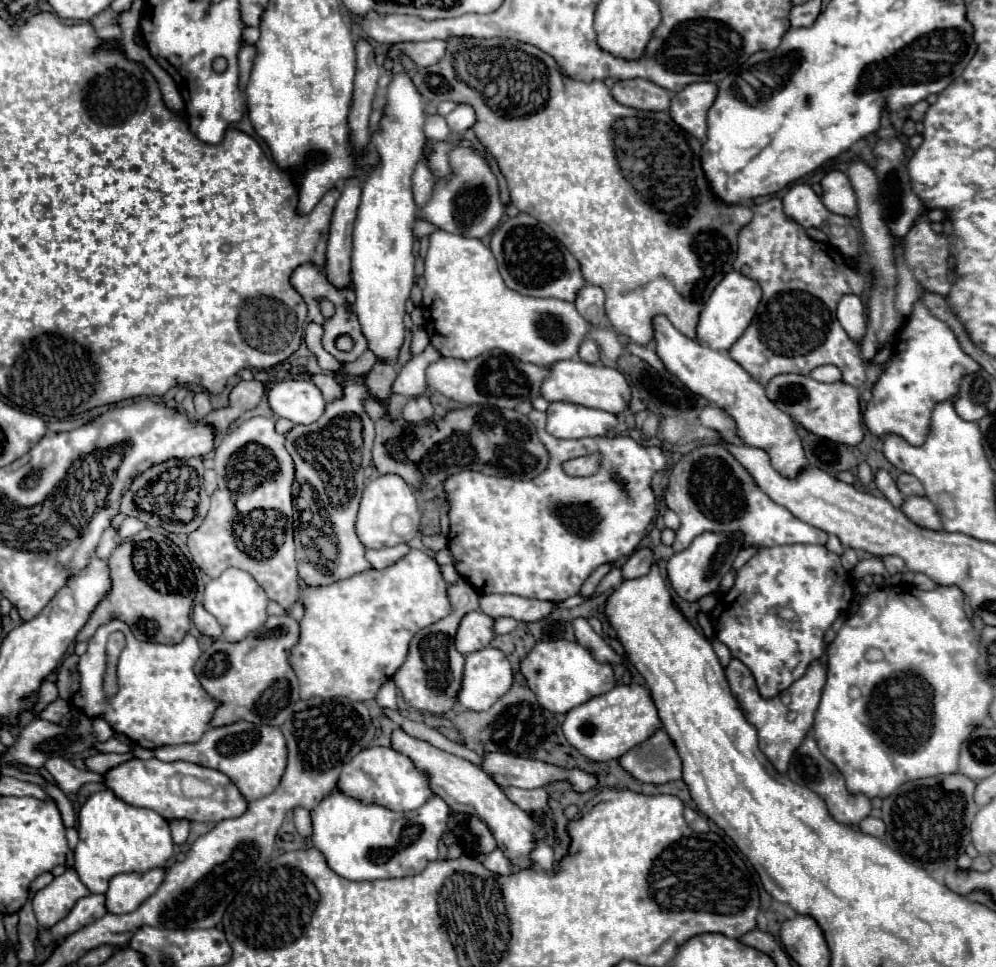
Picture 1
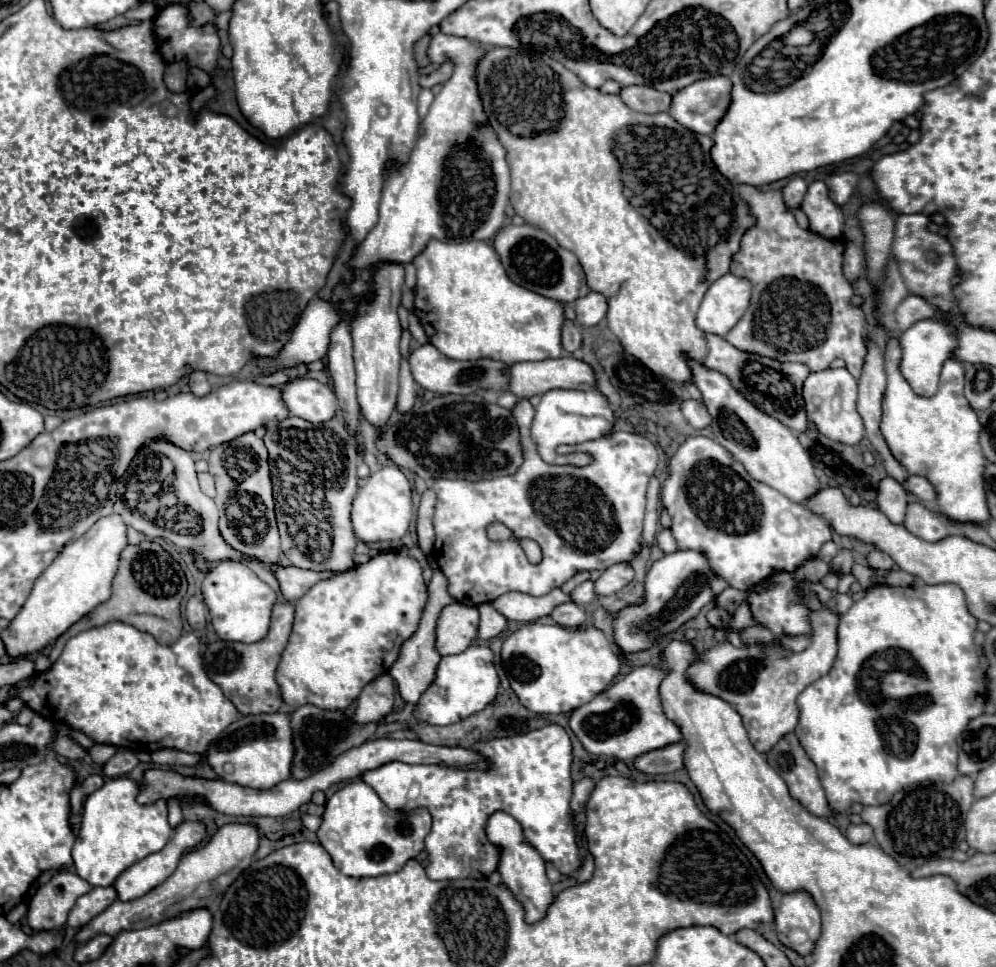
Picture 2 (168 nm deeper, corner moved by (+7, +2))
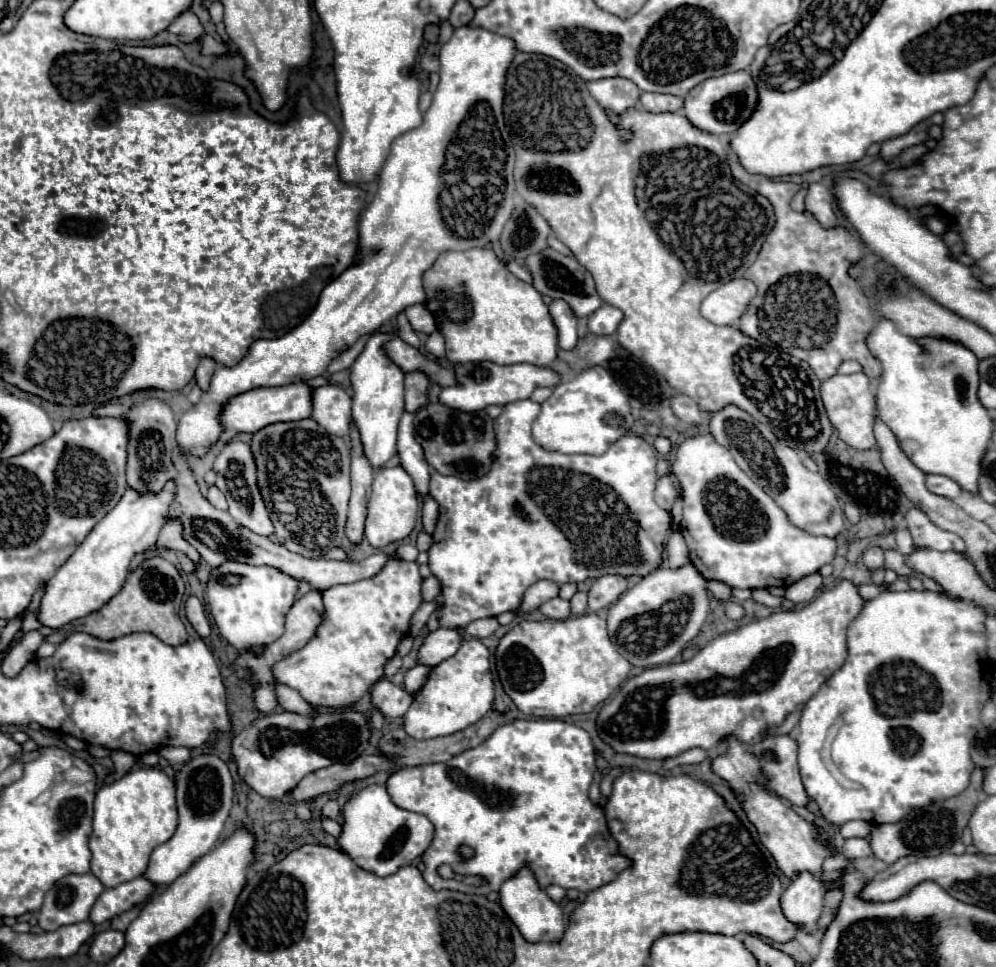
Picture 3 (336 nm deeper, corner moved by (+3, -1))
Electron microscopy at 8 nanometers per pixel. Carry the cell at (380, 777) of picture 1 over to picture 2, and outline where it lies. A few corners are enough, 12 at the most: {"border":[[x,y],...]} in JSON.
{"border":[[564,726],[476,742],[488,768],[360,776],[426,808],[430,880],[488,878],[506,812],[560,874],[582,866]]}

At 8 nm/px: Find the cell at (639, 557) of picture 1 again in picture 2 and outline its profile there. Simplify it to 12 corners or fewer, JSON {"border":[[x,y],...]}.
{"border":[[614,564],[594,580],[594,592],[610,596],[634,578],[630,564]]}

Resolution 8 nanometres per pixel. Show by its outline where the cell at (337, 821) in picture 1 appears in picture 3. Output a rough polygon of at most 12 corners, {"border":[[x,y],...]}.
{"border":[[384,785],[342,807],[340,849],[388,877],[420,857],[432,823]]}

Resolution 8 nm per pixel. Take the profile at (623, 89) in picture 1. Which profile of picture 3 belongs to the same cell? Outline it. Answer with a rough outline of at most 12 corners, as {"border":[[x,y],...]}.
{"border":[[642,93],[640,105],[650,113],[678,113],[684,99]]}

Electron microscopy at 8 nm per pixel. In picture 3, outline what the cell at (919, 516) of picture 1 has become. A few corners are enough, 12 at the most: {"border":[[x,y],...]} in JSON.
{"border":[[916,507],[906,513],[916,547],[966,551],[958,535],[936,527]]}

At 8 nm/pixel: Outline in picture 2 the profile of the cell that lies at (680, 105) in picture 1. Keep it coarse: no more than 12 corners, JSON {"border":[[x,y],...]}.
{"border":[[704,78],[672,96],[670,116],[714,134],[730,106],[730,78]]}

